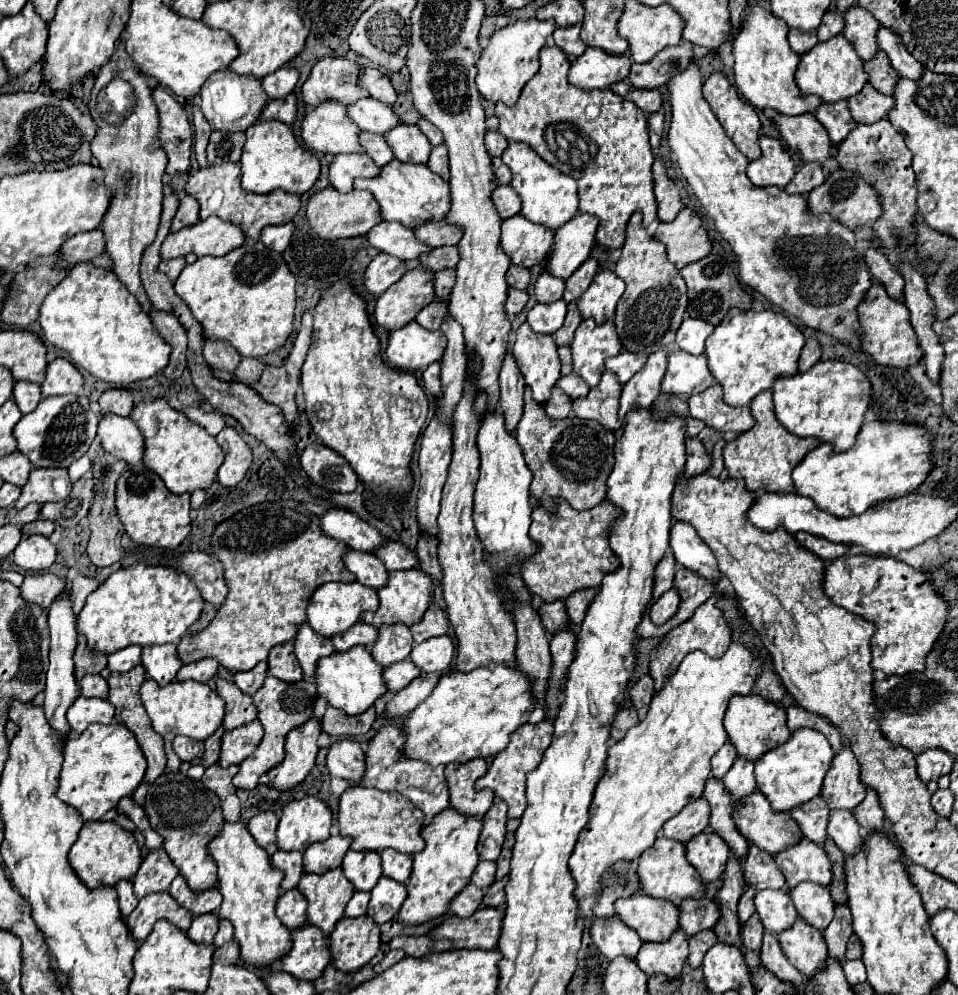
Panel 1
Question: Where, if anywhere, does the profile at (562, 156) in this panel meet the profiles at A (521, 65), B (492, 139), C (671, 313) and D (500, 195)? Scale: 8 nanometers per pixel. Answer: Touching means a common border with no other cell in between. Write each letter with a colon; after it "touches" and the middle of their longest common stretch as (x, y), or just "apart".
A: touches (525, 83)
B: touches (503, 135)
C: touches (627, 223)
D: apart

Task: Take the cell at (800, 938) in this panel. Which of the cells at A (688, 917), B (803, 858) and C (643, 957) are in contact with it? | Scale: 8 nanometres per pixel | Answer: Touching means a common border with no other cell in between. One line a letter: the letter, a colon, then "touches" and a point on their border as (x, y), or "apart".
A: apart
B: apart
C: apart

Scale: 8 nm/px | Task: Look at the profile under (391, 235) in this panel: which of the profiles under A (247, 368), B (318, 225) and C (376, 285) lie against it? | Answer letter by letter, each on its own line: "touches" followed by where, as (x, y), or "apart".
A: apart
B: touches (374, 226)
C: touches (396, 257)

